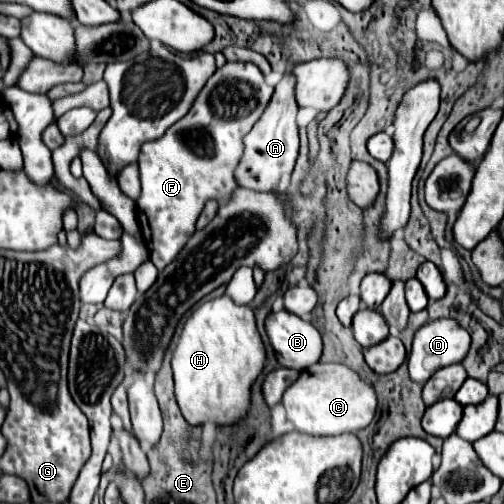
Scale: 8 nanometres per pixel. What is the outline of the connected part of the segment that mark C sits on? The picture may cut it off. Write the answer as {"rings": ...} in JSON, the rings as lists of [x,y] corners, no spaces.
{"rings":[[[321,362],[303,370],[299,378],[285,390],[281,402],[287,410],[287,420],[293,422],[295,430],[311,434],[311,436],[333,436],[333,434],[343,434],[343,432],[357,432],[369,426],[377,408],[377,398],[375,398],[373,388],[369,388],[369,384],[365,384],[351,368],[343,368],[343,364],[321,364]]]}

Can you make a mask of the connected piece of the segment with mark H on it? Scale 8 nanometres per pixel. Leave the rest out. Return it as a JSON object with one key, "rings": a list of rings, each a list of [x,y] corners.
{"rings":[[[229,296],[211,298],[187,318],[177,348],[173,350],[171,368],[175,378],[175,398],[177,404],[189,424],[203,424],[203,422],[215,422],[215,424],[233,424],[239,422],[249,406],[249,388],[253,380],[261,374],[265,366],[265,350],[261,336],[255,328],[255,316],[251,306],[239,306]]]}

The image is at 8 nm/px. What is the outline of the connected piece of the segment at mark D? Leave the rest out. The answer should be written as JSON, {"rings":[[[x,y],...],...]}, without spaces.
{"rings":[[[435,320],[435,322],[423,324],[415,334],[413,348],[411,348],[411,354],[407,360],[409,378],[413,382],[425,384],[435,374],[435,370],[461,362],[465,358],[465,352],[469,350],[469,344],[471,344],[469,332],[465,332],[465,328],[461,328],[455,320]]]}

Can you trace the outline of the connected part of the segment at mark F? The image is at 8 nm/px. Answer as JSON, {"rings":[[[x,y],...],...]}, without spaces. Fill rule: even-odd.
{"rings":[[[225,62],[207,80],[191,110],[167,128],[161,138],[141,146],[137,160],[141,178],[137,222],[157,270],[163,270],[181,252],[195,232],[195,222],[205,202],[209,198],[225,202],[229,192],[237,188],[233,168],[243,152],[241,140],[265,110],[271,94],[273,86],[265,82],[253,62]]]}

